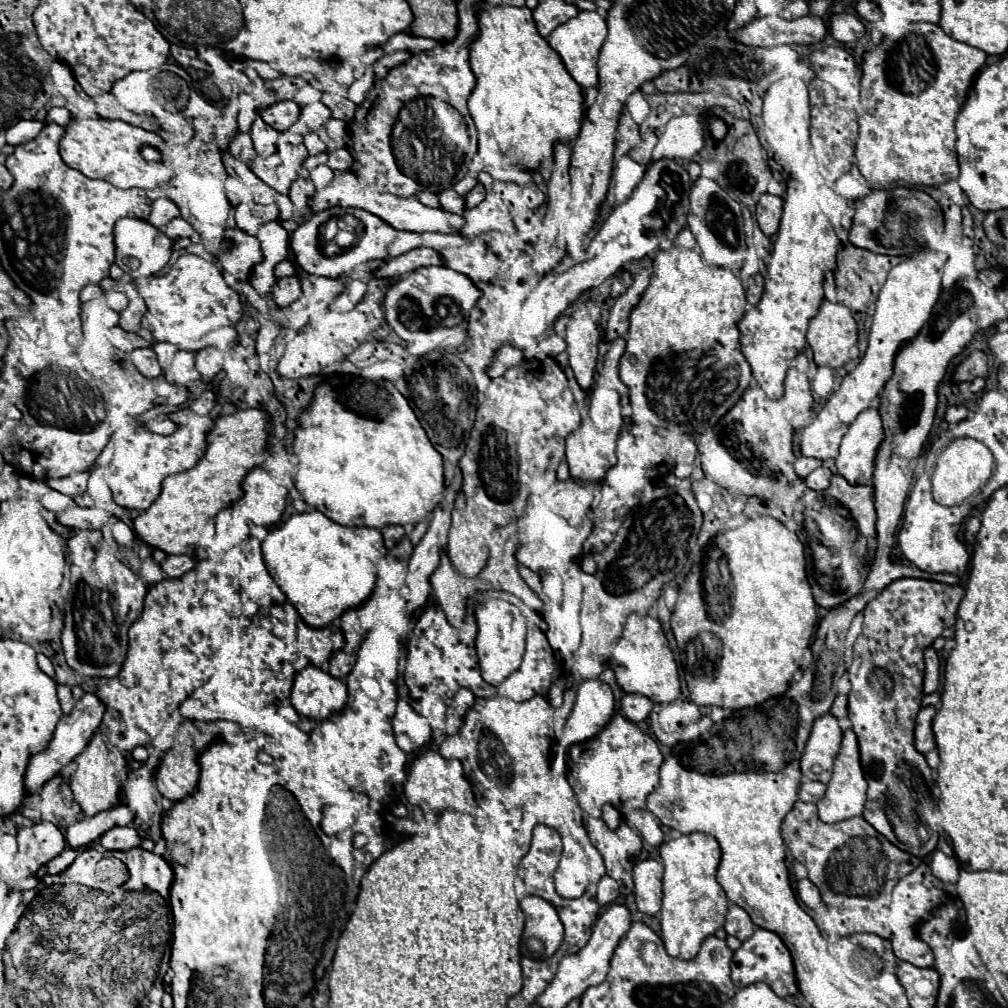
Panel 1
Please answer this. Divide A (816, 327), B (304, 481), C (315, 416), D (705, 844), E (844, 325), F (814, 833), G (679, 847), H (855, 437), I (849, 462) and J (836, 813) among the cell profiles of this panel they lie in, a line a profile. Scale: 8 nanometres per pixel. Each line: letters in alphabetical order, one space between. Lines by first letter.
A E
B C
D G
F
H I
J

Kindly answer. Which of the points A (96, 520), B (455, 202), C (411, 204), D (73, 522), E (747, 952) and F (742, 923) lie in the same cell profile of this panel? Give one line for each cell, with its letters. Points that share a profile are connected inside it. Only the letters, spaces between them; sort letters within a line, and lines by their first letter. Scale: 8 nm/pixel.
A D
B
C
E
F

